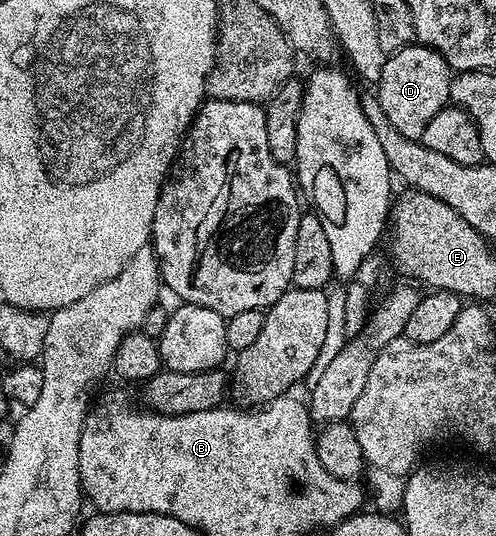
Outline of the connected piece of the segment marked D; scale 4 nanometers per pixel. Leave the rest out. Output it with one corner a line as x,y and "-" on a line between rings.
415,42
387,55
376,85
376,95
392,126
404,138
418,140
424,134
424,126
450,104
451,79
448,61
435,48

